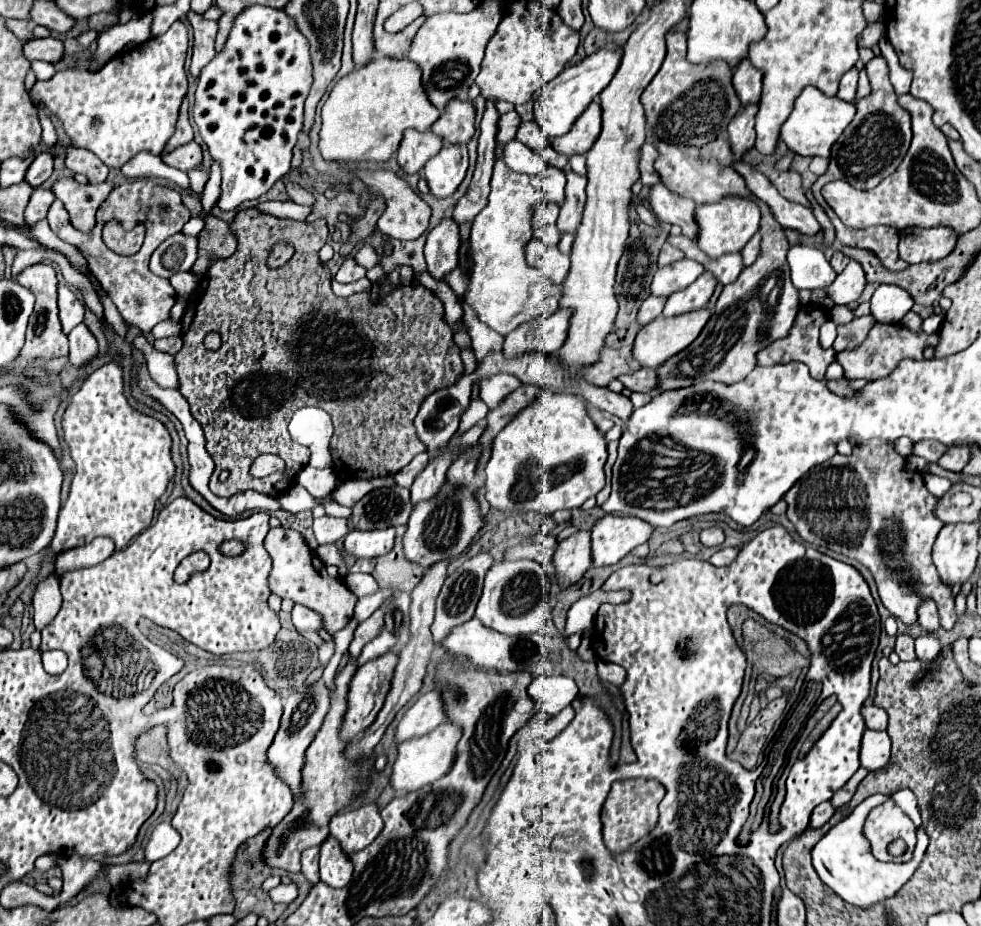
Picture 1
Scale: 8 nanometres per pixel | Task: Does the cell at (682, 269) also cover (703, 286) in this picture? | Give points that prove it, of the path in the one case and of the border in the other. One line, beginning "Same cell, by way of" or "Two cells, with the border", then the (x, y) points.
Two cells, with the border (668, 297), (690, 286), (706, 271)

